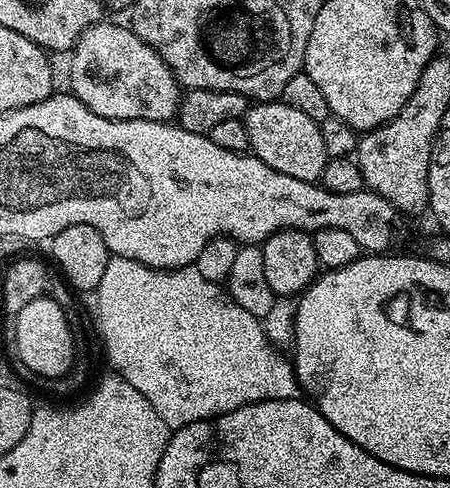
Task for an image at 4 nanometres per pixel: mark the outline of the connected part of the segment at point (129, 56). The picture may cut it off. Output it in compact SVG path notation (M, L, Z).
M103 20L96 24L92 24L78 37L74 49L69 51L68 58L70 58L69 93L80 99L92 112L96 112L96 116L104 116L108 120L152 120L153 122L170 122L171 119L177 115L178 99L180 97L180 83L178 79L174 77L174 73L170 71L168 64L164 64L162 57L148 44L144 44L144 40L140 40L140 36L136 36L129 25L122 24L122 26L117 26L116 23L109 22L109 20Z

